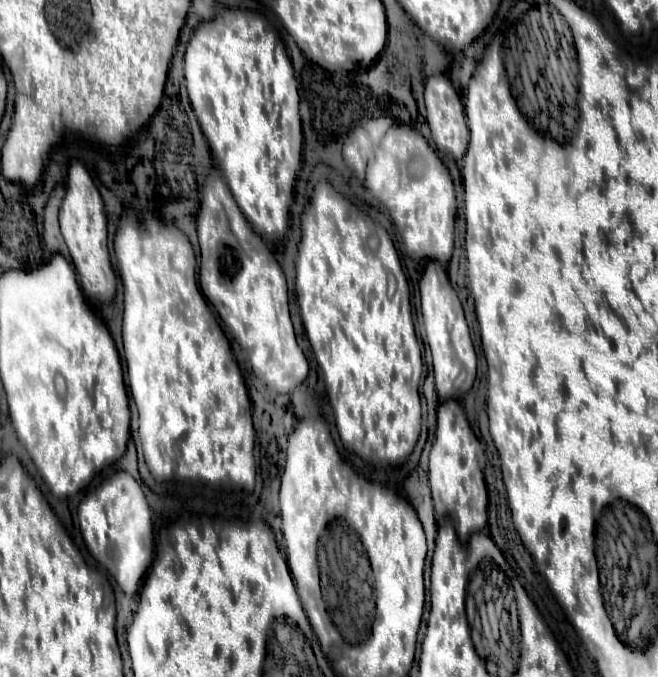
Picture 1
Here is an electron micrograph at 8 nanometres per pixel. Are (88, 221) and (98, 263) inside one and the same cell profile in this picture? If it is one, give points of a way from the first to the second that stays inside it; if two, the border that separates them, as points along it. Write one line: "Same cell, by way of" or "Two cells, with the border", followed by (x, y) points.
Same cell, by way of (82, 241)

